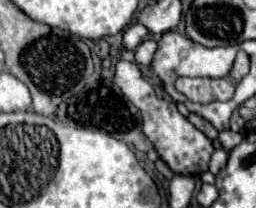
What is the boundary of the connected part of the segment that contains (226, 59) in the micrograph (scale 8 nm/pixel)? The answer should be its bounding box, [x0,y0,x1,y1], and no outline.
[152,31,236,101]

